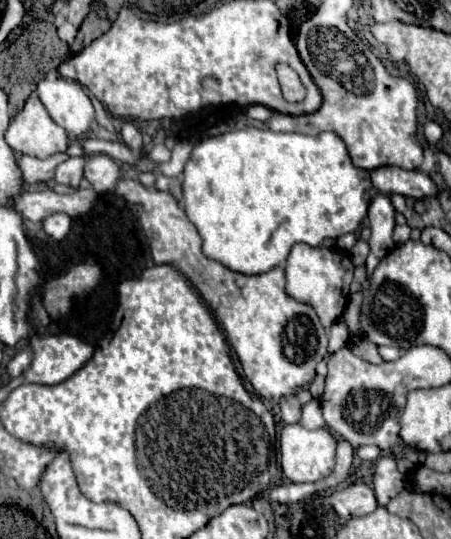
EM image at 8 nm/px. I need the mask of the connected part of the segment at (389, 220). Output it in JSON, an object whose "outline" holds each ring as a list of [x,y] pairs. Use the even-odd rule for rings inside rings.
{"outline":[[[377,195],[371,203],[369,203],[369,225],[371,225],[371,239],[369,239],[369,257],[367,257],[367,275],[373,273],[373,269],[377,267],[377,263],[381,261],[381,257],[385,257],[393,247],[393,227],[395,227],[395,209],[391,205],[389,195]]]}

